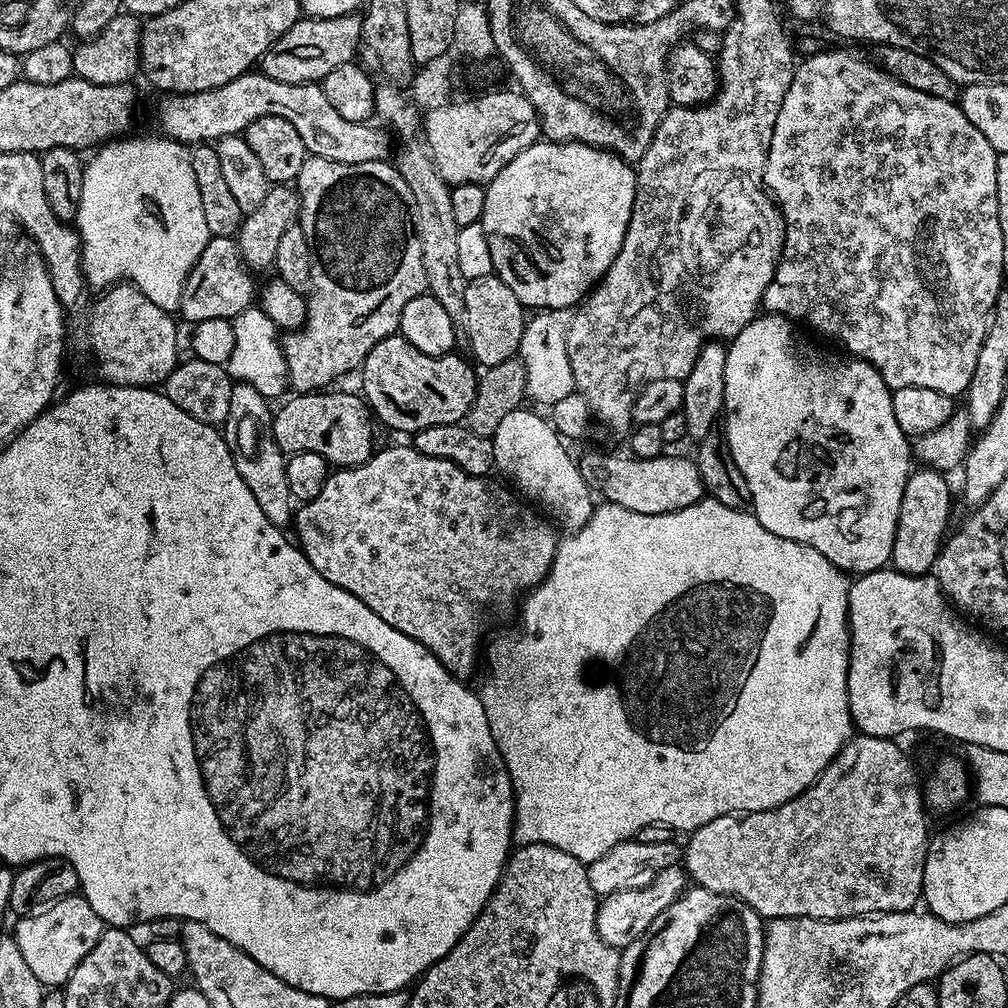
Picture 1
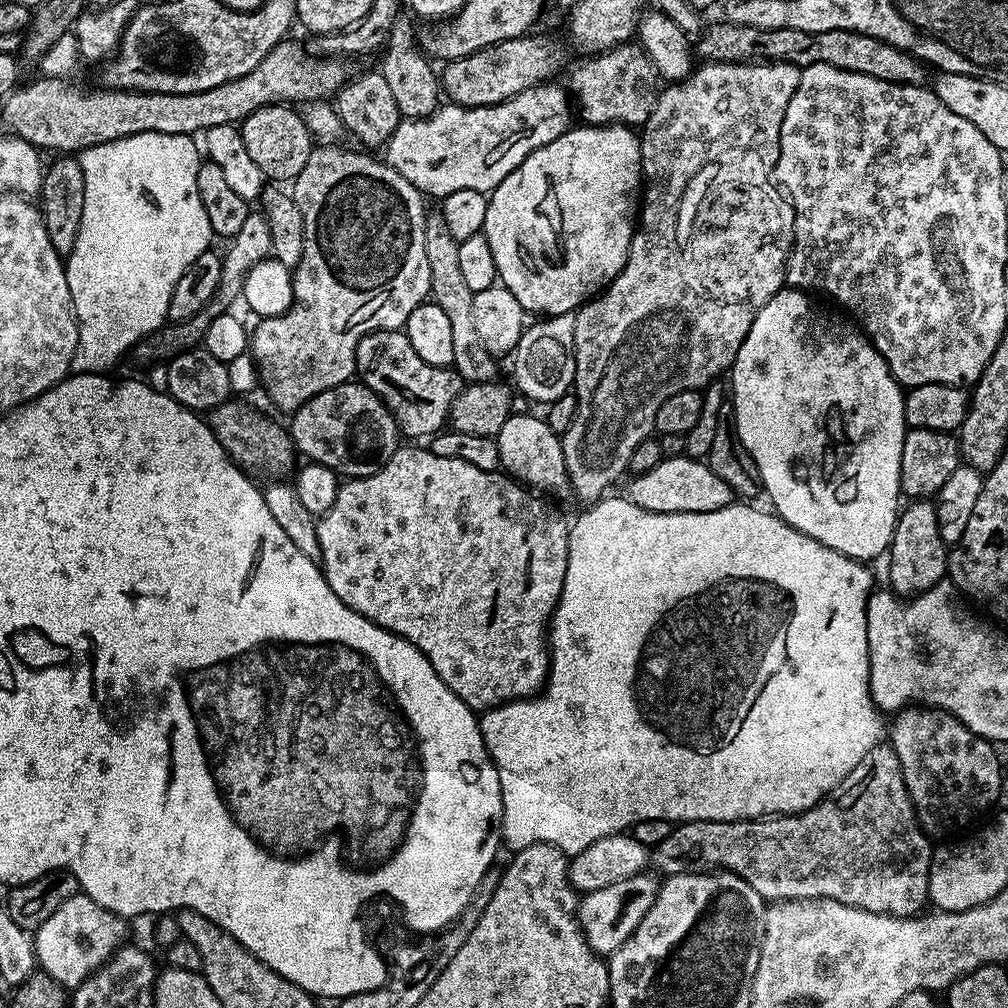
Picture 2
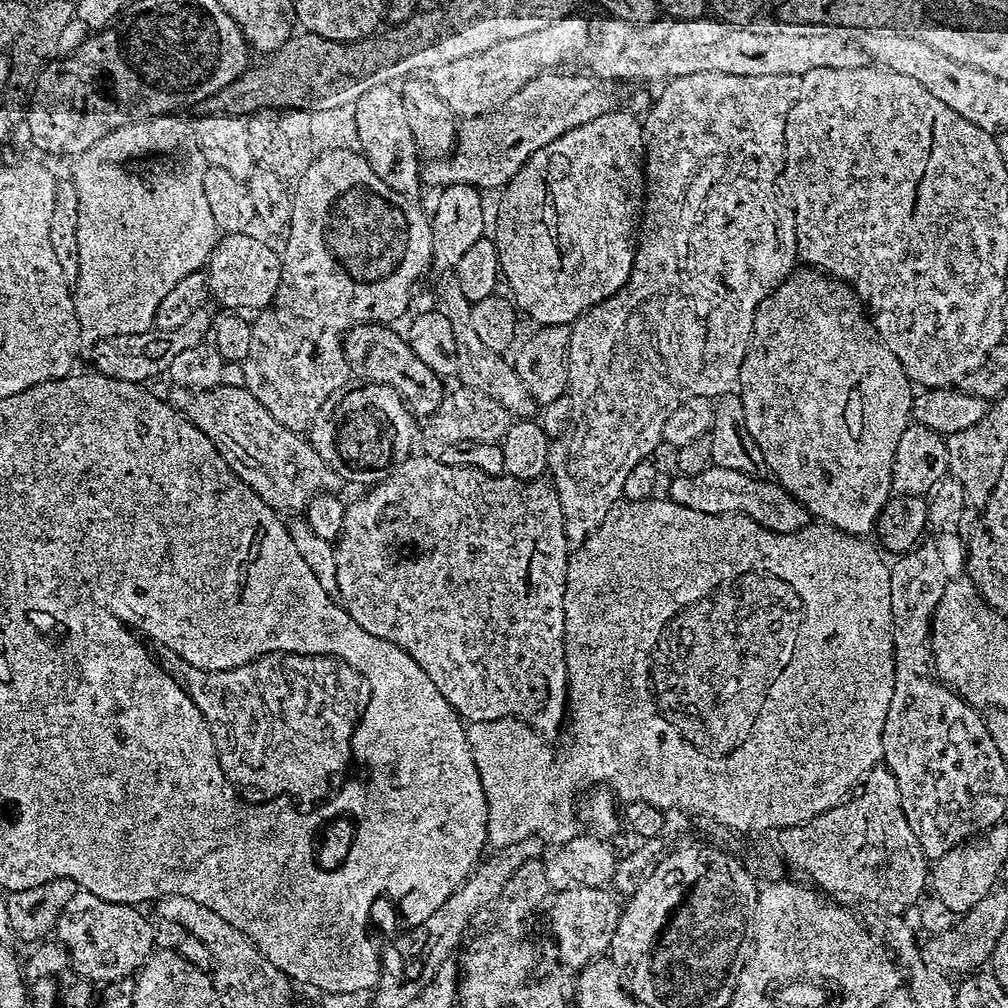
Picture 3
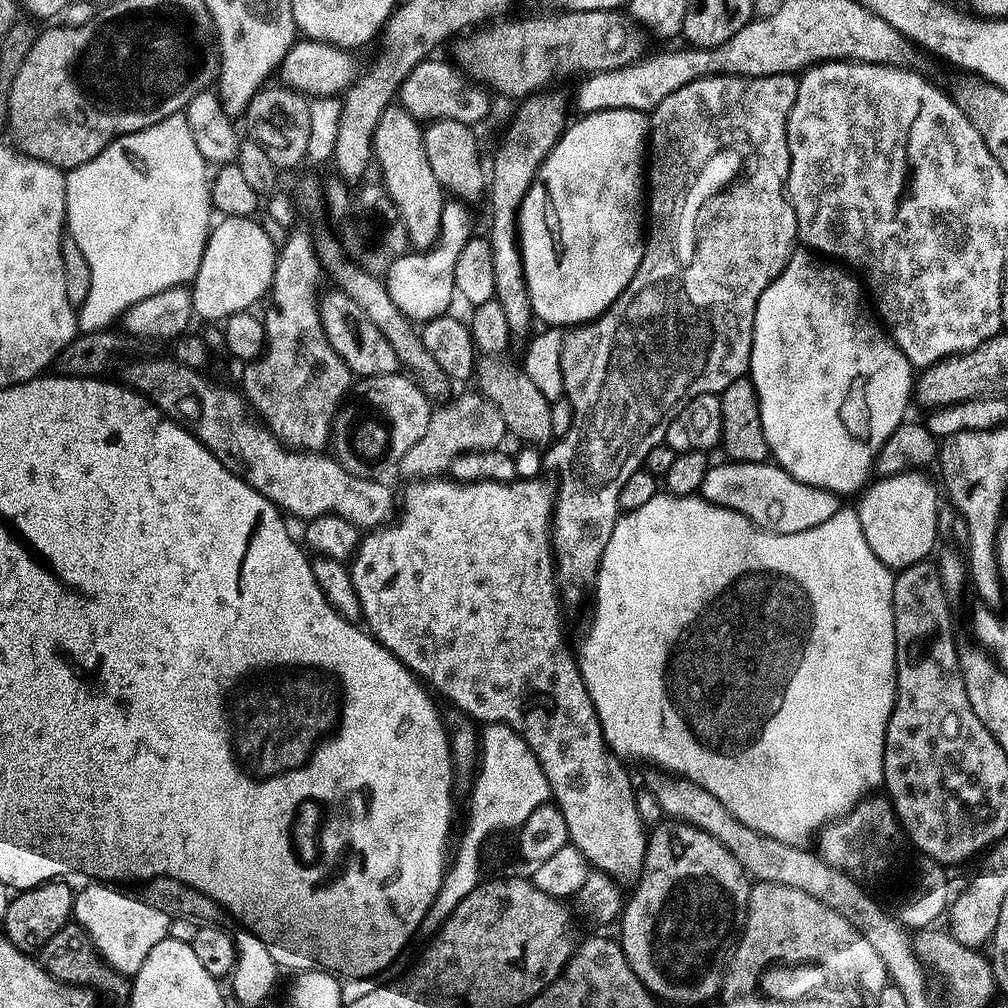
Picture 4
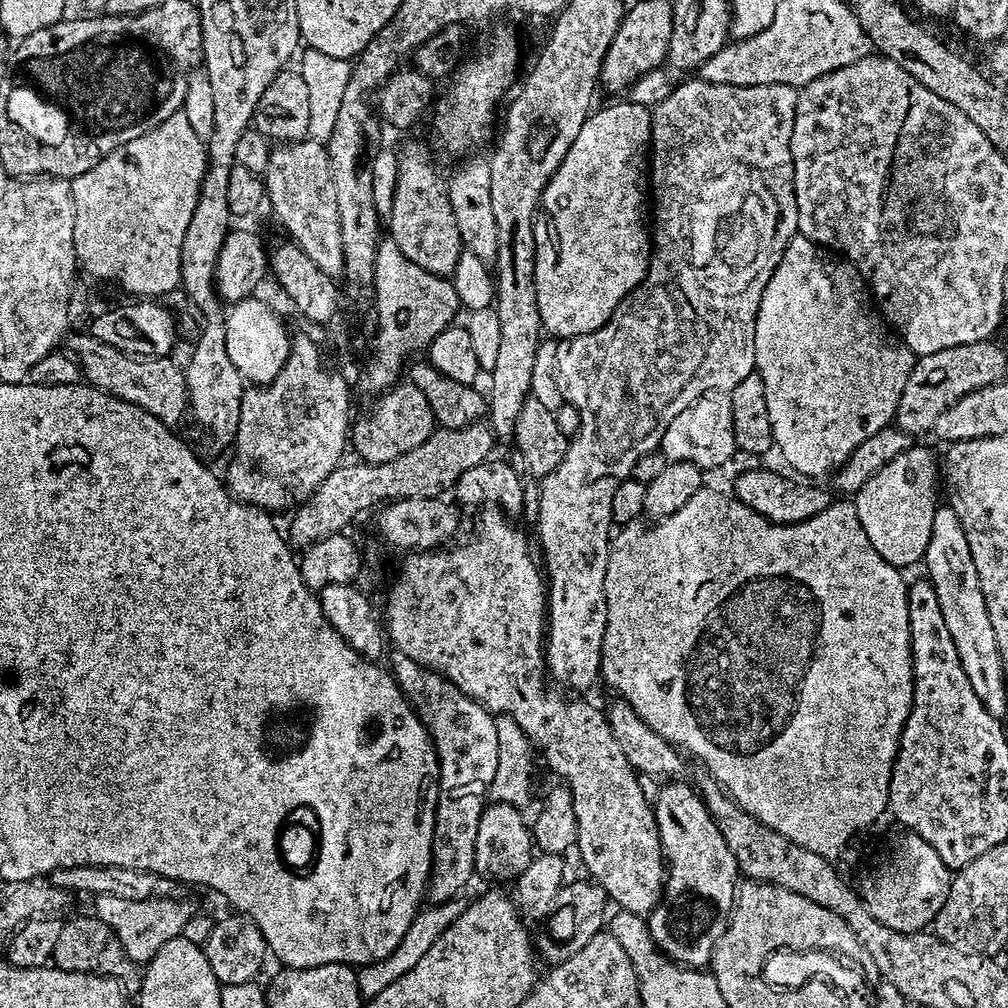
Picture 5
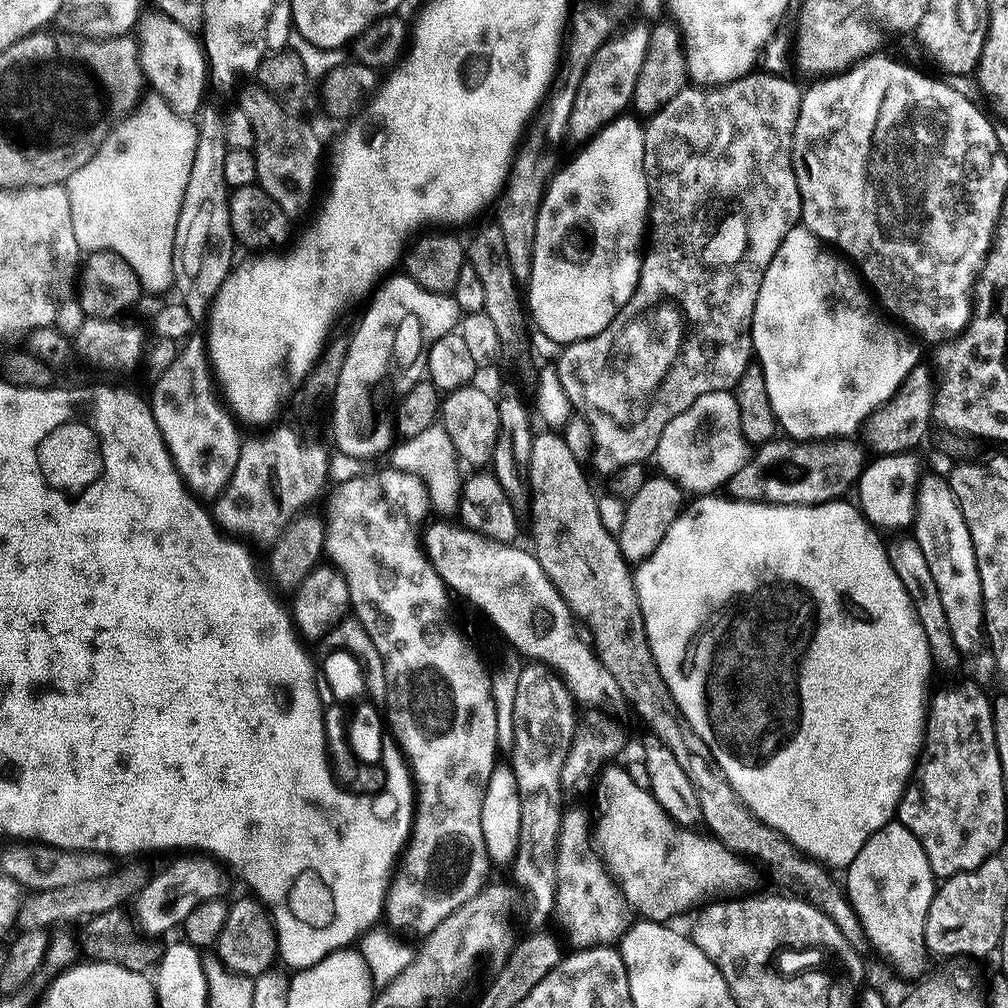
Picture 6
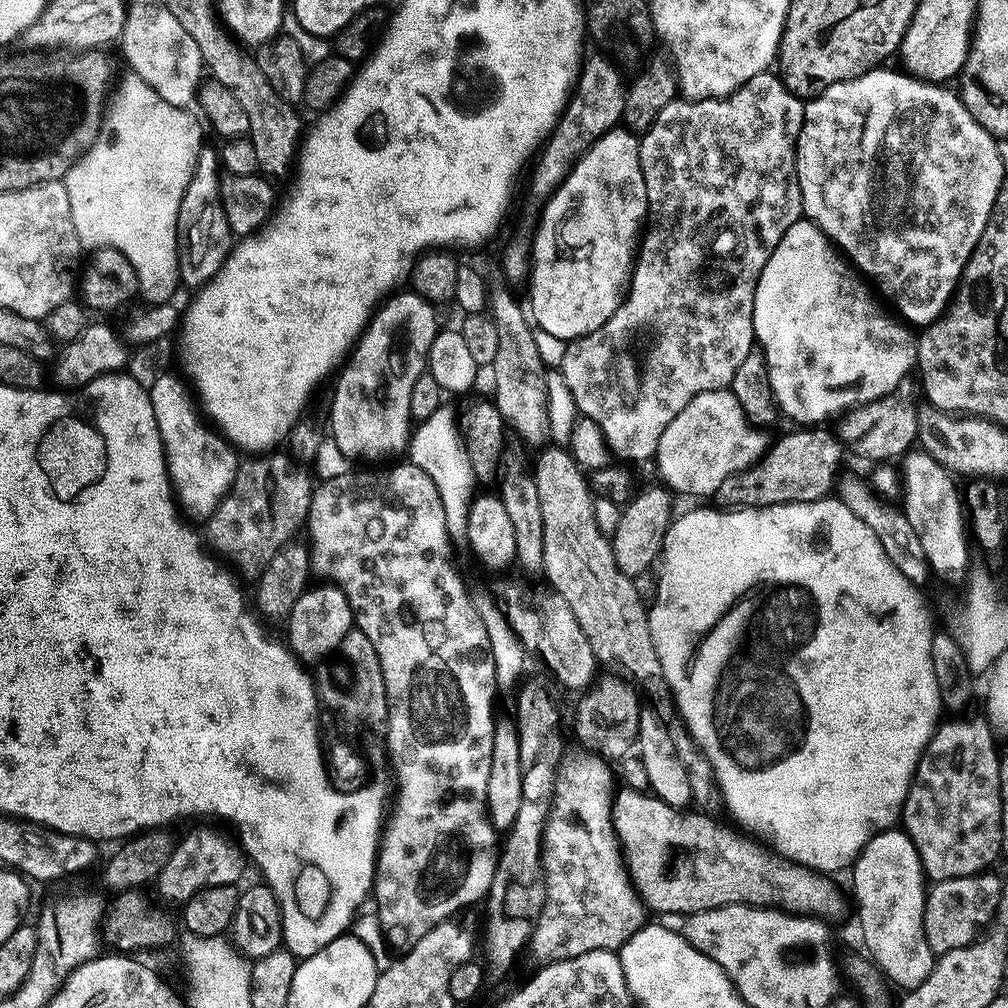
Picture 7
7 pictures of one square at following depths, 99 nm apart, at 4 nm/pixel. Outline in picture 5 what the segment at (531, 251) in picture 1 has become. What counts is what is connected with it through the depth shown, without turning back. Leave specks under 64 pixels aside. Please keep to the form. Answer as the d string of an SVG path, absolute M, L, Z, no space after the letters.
M625 102L625 104L612 104L601 112L593 111L582 126L582 130L578 130L578 138L574 138L566 158L562 158L558 170L544 187L544 197L540 200L542 218L536 222L536 293L540 323L545 333L556 338L567 338L598 330L608 321L610 314L614 314L618 302L644 281L644 276L648 273L650 255L650 228L646 223L646 165L650 160L651 138L652 113L643 104Z

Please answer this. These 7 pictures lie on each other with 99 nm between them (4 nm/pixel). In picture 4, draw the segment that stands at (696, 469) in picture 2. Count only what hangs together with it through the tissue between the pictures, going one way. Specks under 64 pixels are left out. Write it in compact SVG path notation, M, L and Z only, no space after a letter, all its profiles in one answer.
M723 461L724 464L711 465L700 484L699 495L712 504L734 509L742 513L753 525L764 532L778 534L801 533L802 530L820 526L842 507L842 500L835 492L812 487L798 482L780 465L764 461L762 463L738 463Z

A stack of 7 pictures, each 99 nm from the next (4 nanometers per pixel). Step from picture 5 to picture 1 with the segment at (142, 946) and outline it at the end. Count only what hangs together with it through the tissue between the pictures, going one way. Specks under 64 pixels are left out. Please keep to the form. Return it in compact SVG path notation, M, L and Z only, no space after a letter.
M80 894L62 898L62 902L54 902L54 906L50 906L50 910L42 910L42 914L19 917L15 923L18 950L22 950L22 958L26 958L38 982L45 986L67 984L78 962L82 962L82 958L94 950L106 927L104 920L94 914L94 906L90 906L90 902L86 902Z

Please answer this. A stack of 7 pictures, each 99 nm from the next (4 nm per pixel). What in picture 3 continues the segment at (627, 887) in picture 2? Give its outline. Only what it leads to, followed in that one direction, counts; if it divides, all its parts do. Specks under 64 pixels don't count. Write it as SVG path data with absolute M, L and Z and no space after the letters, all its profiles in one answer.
M578 886L578 890L555 893L547 904L548 928L552 931L552 940L556 943L556 952L562 963L579 970L590 961L601 959L611 949L614 930L618 930L622 911L621 901L615 891L607 887Z

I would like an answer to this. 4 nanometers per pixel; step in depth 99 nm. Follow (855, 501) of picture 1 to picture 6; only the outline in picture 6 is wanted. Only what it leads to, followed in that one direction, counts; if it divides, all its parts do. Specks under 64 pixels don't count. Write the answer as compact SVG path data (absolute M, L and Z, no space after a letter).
M791 228L782 238L758 290L752 319L752 351L764 371L766 394L770 394L777 425L783 431L785 428L791 439L828 442L831 436L848 438L853 435L851 432L859 428L861 431L872 413L897 392L910 370L921 363L915 343L903 327L886 318L877 307L859 271L847 259L822 246L809 228Z

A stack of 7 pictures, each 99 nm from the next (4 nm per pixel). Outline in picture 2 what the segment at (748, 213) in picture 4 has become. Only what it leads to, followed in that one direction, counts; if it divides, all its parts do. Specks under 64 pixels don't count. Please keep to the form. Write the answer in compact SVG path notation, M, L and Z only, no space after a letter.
M773 60L771 62L745 62L742 64L717 64L715 62L704 62L699 65L693 71L692 75L686 77L684 80L677 80L669 83L668 88L659 93L656 98L656 105L652 108L652 112L648 115L648 120L642 126L642 131L639 133L640 138L640 171L642 173L642 207L638 212L638 223L635 232L632 233L632 241L630 242L630 250L628 251L628 257L626 258L626 266L622 266L622 270L619 274L613 278L612 283L604 289L603 292L592 297L586 304L581 304L576 309L574 315L576 321L574 322L574 354L576 355L576 382L574 385L574 395L576 398L576 413L574 418L570 422L570 426L560 436L560 445L562 446L562 458L566 458L566 474L568 475L568 483L571 491L576 492L576 496L583 502L595 502L605 495L609 491L608 488L620 475L625 475L628 472L628 463L630 462L630 454L634 454L634 449L638 447L638 442L649 439L653 435L656 427L656 415L658 414L658 406L662 406L662 402L666 402L666 398L670 398L674 394L679 392L690 392L693 390L704 390L713 383L712 380L719 372L727 373L731 369L732 364L736 361L736 355L738 350L742 346L742 342L746 338L746 334L750 330L750 326L754 322L754 318L758 314L758 310L762 310L762 306L768 301L775 292L779 292L781 288L786 284L786 269L788 267L788 255L792 252L792 235L794 234L794 226L796 225L796 215L792 213L791 203L782 195L781 189L777 187L771 179L769 180L734 180L734 176L728 174L726 180L718 180L712 190L700 190L700 200L698 204L694 204L694 212L692 212L692 218L690 218L690 228L686 230L692 230L692 234L674 234L674 218L676 218L676 204L678 204L678 194L680 194L680 188L682 184L690 178L690 174L694 170L704 170L704 160L708 158L714 158L714 154L720 154L720 152L768 152L772 154L774 159L778 158L780 153L780 131L782 130L782 118L786 114L786 106L790 106L790 98L794 98L794 90L798 90L798 82L800 81L800 69L794 64L788 64L784 60Z

